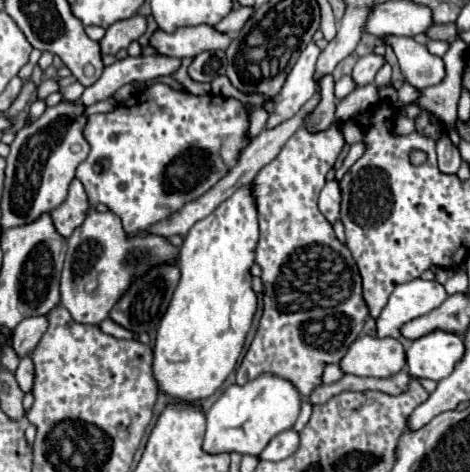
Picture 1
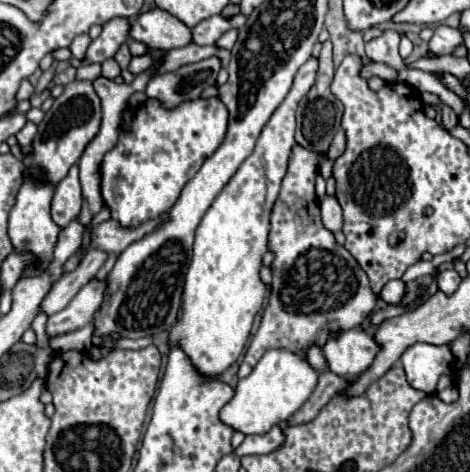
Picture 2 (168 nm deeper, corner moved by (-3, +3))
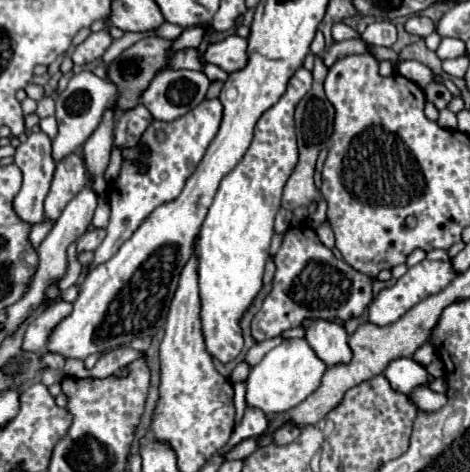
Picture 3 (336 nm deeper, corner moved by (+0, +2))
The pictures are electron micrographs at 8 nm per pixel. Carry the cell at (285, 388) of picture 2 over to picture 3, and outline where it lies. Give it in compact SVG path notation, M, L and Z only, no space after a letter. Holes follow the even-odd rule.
M288 338L282 340L276 348L272 348L260 364L256 364L248 374L248 390L246 390L246 402L254 408L260 408L266 416L286 412L300 402L304 402L316 386L320 386L320 380L324 376L326 364L316 356L312 346L304 338Z

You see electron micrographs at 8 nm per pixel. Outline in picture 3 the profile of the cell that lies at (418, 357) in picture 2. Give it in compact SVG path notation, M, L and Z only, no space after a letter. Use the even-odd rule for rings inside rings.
M398 358L388 364L384 370L384 376L388 378L392 390L408 394L416 386L428 382L428 372L424 366L416 364L412 358Z

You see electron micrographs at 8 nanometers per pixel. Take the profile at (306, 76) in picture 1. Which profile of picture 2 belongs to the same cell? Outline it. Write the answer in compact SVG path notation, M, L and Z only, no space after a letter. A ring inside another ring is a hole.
M311 57L297 71L285 101L263 127L255 151L241 163L195 231L183 303L177 321L169 331L169 345L179 345L197 373L205 379L219 377L239 359L251 333L253 319L263 305L265 285L259 279L259 269L267 251L269 213L287 171L291 147L295 145L295 109L315 83L317 63L317 57Z

